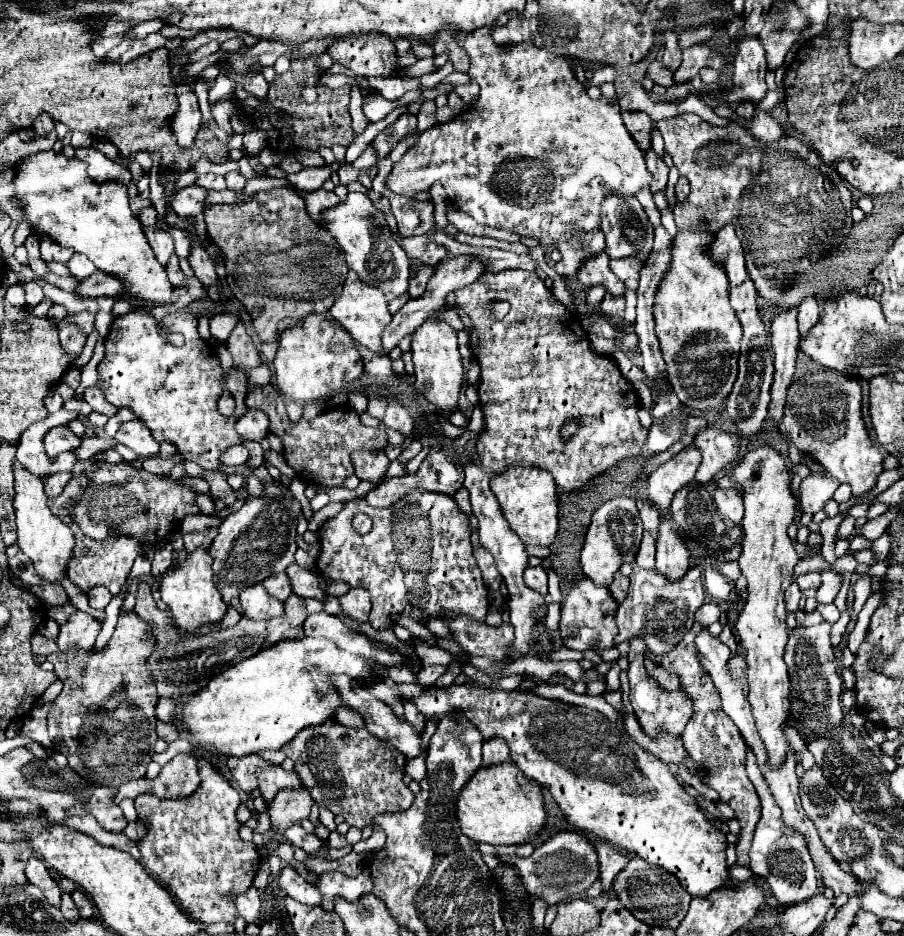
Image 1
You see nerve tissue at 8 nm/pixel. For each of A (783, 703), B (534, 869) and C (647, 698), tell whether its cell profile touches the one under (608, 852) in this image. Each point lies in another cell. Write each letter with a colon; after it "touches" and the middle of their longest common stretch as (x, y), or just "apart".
A: apart
B: touches (598, 862)
C: apart

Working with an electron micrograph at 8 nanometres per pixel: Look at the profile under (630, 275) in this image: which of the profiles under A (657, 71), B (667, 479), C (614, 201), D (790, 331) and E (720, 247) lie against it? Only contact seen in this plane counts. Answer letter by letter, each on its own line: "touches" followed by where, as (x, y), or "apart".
A: apart
B: apart
C: touches (627, 257)
D: apart
E: apart

